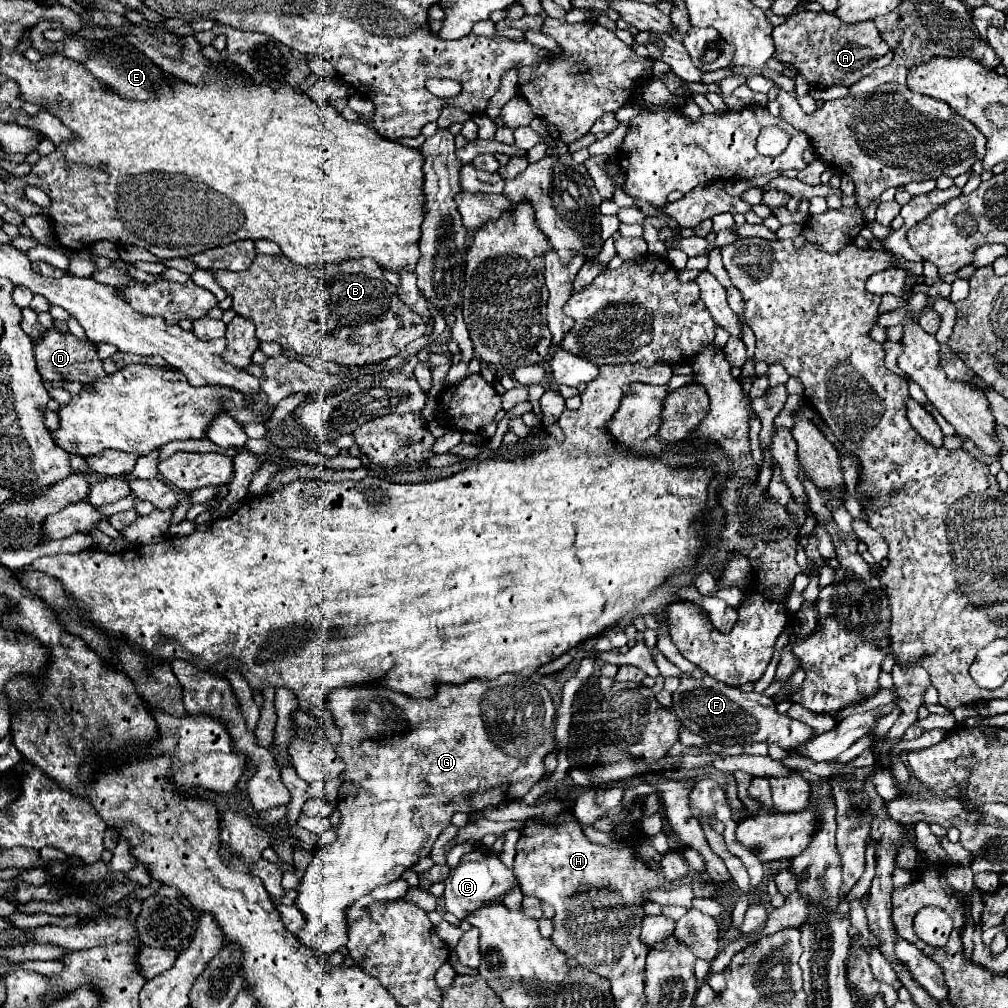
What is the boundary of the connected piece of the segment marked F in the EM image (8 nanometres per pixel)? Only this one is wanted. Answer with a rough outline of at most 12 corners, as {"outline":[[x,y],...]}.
{"outline":[[703,670],[681,676],[673,712],[719,744],[815,738],[765,694],[721,684]]}

